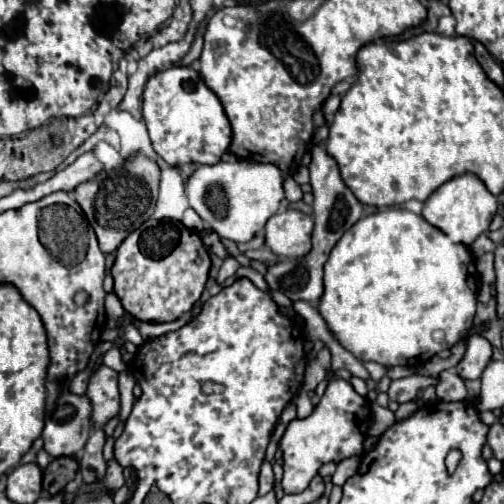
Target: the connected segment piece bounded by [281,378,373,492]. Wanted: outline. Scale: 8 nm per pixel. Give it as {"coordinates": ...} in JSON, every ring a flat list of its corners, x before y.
{"coordinates":[[331,378,319,406,305,420,293,420,283,438,283,490,285,492,303,492,309,486,309,480,317,470,327,462,339,462,349,456,359,456,363,452,363,442,367,426,371,426,371,410,365,404,365,398,359,396,347,380]]}

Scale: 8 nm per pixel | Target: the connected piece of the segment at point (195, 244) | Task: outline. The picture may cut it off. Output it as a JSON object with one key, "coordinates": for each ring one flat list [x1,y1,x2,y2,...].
{"coordinates":[[163,220,147,230,131,232,123,244,117,248,117,258,111,268,115,280,115,294,121,300,125,312,143,322,173,322,191,312,193,304,201,298,207,276,209,276,209,254,197,232,185,228,181,222]]}

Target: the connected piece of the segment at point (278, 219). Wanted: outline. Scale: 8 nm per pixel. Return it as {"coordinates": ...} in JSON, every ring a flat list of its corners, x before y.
{"coordinates":[[285,210,269,218,265,242,279,258,301,258,311,248,313,218,299,210]]}

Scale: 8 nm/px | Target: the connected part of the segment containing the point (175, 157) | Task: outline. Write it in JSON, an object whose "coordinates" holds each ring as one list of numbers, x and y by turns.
{"coordinates":[[173,66,153,74,142,94,142,106,151,144,169,166,185,166,191,162,217,164,227,152,231,124,217,96,205,88,199,72,193,68]]}

